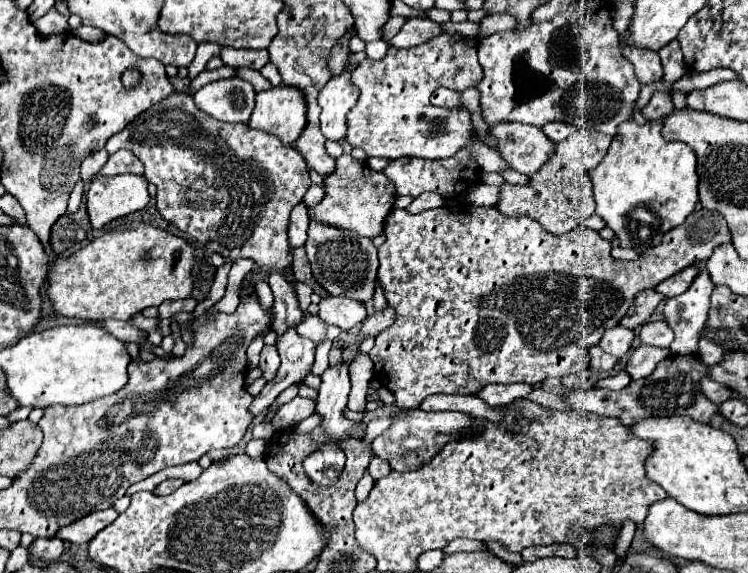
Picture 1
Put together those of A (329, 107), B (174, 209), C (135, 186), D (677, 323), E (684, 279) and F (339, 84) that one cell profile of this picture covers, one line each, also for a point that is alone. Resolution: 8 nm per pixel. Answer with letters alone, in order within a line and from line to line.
A F
B
C
D
E

